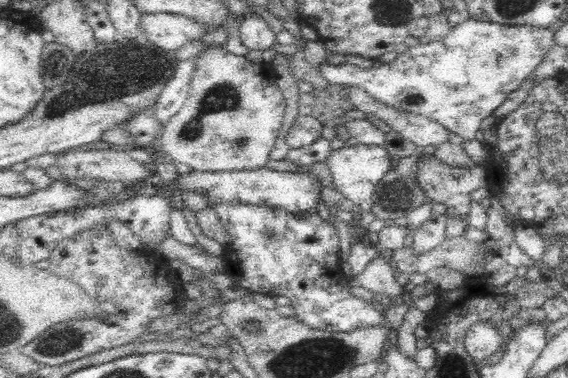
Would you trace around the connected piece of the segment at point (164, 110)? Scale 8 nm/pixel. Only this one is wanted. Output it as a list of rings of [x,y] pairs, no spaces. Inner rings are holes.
[[[194,58],[180,61],[169,78],[169,82],[163,86],[160,97],[154,104],[154,117],[160,126],[165,126],[169,119],[177,114],[186,101],[190,80],[194,71]]]

